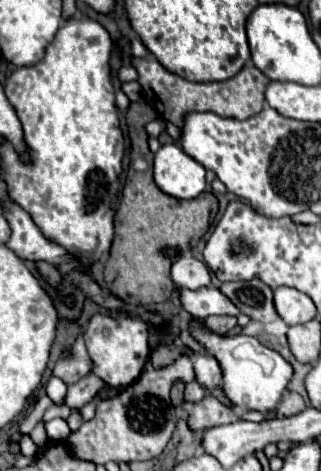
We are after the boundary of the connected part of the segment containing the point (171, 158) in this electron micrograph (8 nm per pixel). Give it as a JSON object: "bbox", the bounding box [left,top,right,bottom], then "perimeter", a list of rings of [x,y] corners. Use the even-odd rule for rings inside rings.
{"bbox":[153,144,205,198],"perimeter":[[[165,144],[153,162],[155,184],[173,198],[197,198],[205,190],[205,168],[177,144]]]}

